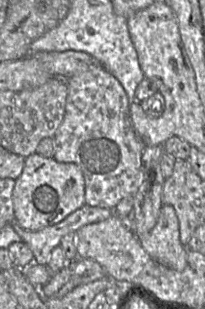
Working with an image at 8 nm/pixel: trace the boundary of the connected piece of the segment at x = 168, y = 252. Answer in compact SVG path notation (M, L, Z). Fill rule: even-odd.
M162 205L155 226L143 236L138 237L141 246L151 258L177 271L188 266L187 246L180 240L179 222L174 208L171 205Z

